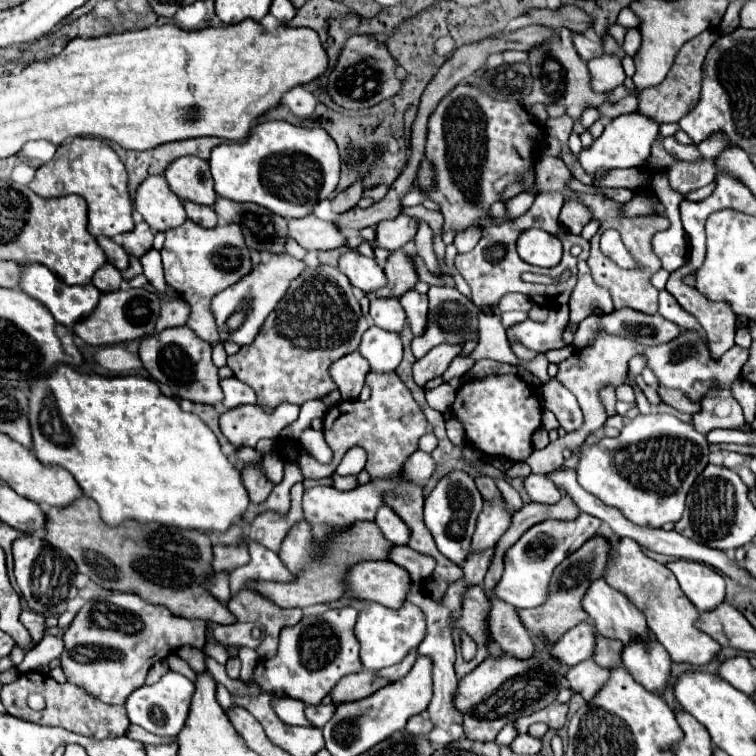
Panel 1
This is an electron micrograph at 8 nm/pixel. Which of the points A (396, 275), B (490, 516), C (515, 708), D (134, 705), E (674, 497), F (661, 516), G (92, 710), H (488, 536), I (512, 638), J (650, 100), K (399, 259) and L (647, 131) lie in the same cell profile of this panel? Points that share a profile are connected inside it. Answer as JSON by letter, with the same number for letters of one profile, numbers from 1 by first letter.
{"A":1,"B":2,"C":3,"D":4,"E":5,"F":5,"G":6,"H":2,"I":7,"J":8,"K":1,"L":9}

